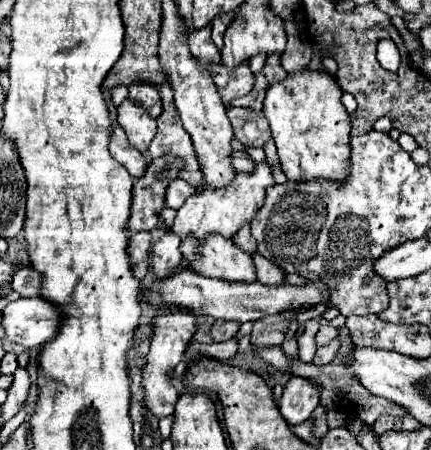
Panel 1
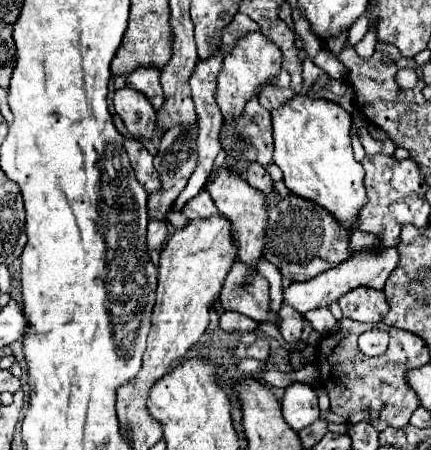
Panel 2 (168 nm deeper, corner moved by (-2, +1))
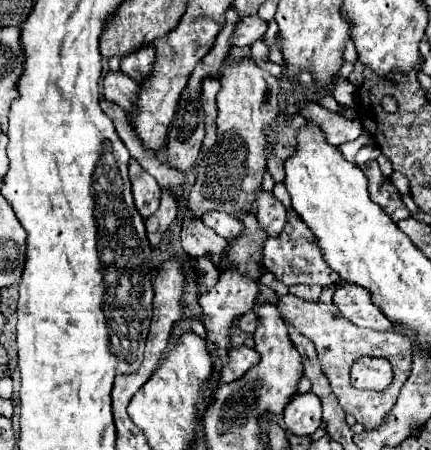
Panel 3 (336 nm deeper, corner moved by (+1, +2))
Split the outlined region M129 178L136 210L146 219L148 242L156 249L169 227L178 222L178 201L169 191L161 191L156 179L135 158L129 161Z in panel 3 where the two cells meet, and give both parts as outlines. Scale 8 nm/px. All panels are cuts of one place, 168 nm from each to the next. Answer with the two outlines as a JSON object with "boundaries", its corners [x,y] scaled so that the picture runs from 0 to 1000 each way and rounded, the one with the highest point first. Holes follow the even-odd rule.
{"boundaries":[[[[313,351],[299,358],[299,396],[316,467],[323,467],[334,487],[343,487],[369,462],[376,433],[371,411]]],[[[376,424],[367,467],[336,493],[336,518],[355,553],[371,542],[392,504],[413,493],[413,460],[406,433],[392,424]]]]}

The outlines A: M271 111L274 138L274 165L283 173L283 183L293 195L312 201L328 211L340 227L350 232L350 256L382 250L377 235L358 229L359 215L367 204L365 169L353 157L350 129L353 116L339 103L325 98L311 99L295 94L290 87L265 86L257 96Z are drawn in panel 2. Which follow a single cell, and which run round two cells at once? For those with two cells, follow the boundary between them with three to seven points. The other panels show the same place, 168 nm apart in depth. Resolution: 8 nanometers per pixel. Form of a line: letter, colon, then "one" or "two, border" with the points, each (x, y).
A: two, border (296, 96), (291, 97), (271, 111)

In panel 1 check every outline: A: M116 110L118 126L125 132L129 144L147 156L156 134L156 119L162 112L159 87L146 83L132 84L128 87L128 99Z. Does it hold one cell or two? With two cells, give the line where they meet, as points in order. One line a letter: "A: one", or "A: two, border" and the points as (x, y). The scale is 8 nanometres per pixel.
A: two, border (128, 99), (138, 103), (155, 119)

